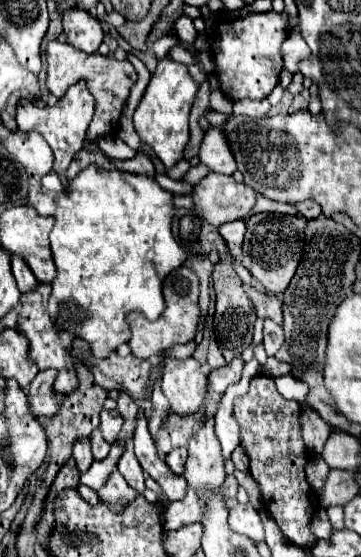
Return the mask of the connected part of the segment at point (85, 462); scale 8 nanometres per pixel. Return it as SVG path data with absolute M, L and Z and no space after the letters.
M87 437L75 441L73 457L75 457L75 461L77 461L77 469L79 469L81 473L85 473L85 471L91 467L91 463L93 463L95 459L93 459L93 453L91 453L91 441L89 441Z

